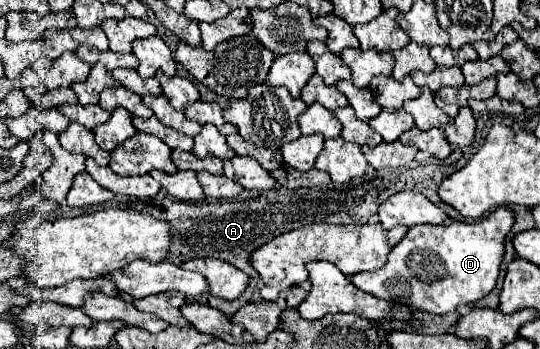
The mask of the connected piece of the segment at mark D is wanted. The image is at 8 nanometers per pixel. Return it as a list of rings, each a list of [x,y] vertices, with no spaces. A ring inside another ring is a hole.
[[[499,207],[487,219],[475,223],[451,221],[447,225],[411,227],[381,269],[357,273],[351,283],[389,303],[403,303],[437,315],[451,313],[461,305],[485,299],[493,291],[505,255],[505,237],[513,225],[515,213],[509,207]]]

